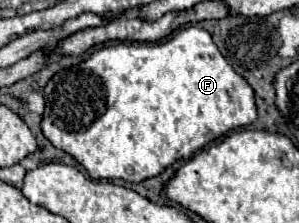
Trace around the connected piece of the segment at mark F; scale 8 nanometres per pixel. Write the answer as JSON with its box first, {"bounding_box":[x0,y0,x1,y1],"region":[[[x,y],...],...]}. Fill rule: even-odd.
{"bounding_box":[43,27,257,183],"region":[[[183,27],[161,43],[107,45],[81,65],[63,69],[51,77],[45,91],[43,135],[77,159],[91,179],[123,179],[141,183],[157,177],[179,159],[189,159],[207,143],[245,127],[257,119],[251,85],[233,71],[219,53],[211,35],[201,27]]]}

